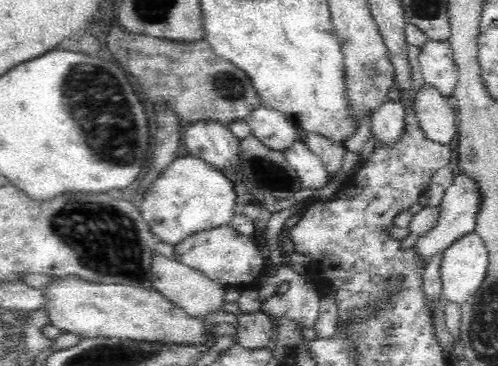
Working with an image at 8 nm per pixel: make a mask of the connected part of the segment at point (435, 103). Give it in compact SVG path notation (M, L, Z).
M424 82L416 92L414 109L420 128L428 139L438 144L455 144L458 112L448 104L446 97L428 82Z

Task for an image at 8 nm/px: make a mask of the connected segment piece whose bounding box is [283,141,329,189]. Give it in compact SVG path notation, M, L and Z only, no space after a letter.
M296 141L293 146L284 153L290 166L295 170L301 182L301 188L323 188L328 183L328 171L314 155L307 144Z

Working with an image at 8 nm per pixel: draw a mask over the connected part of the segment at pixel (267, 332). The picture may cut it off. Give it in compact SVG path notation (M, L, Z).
M264 311L242 314L235 329L236 343L250 350L264 348L274 341L274 331L275 322Z

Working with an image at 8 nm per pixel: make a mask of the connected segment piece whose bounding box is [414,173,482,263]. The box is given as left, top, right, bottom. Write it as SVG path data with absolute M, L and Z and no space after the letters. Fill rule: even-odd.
M466 173L459 174L445 190L445 195L439 206L440 220L438 220L438 224L430 232L422 235L414 246L418 252L422 252L426 263L432 253L440 249L446 250L455 240L475 230L478 213L481 211L482 206L482 192L480 185L478 185L478 180Z

